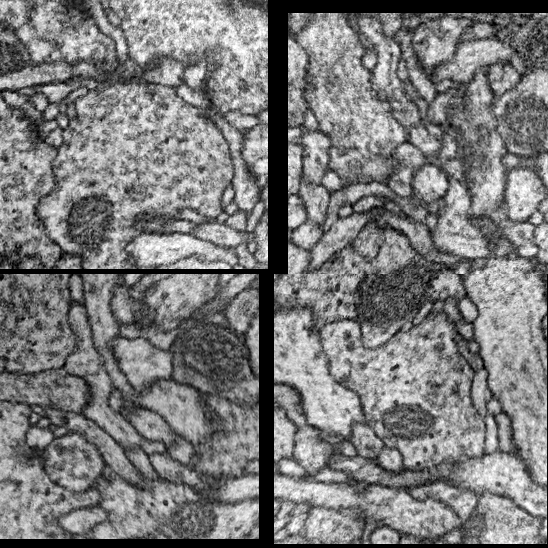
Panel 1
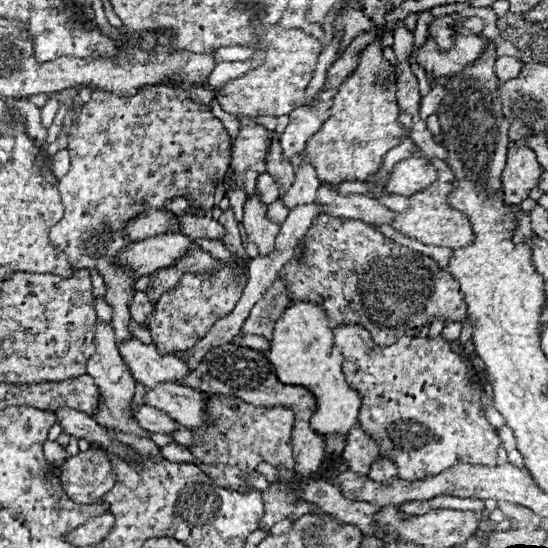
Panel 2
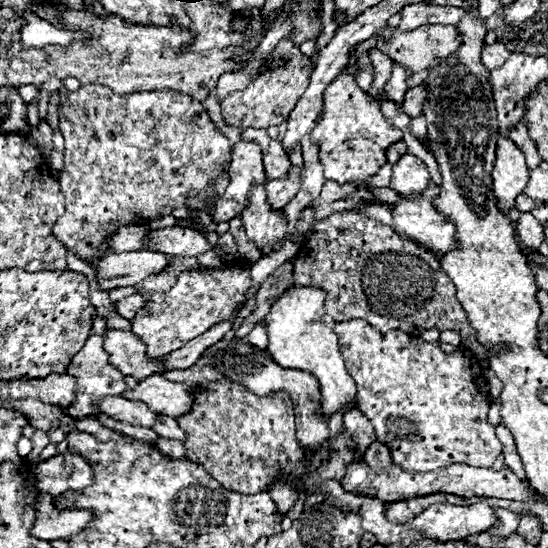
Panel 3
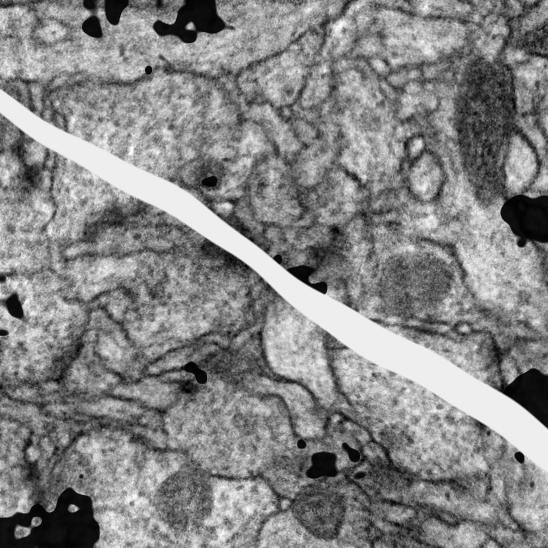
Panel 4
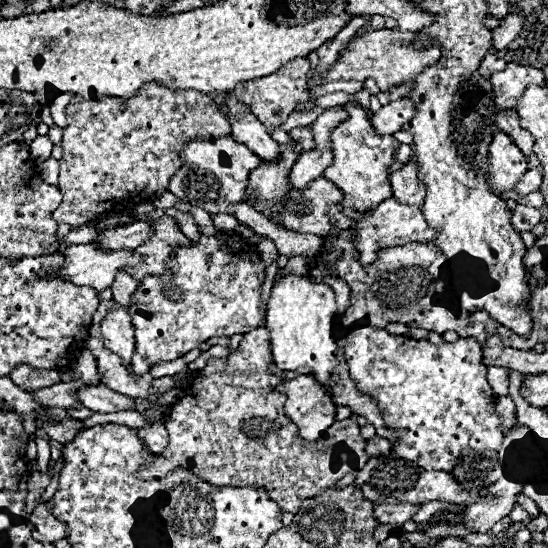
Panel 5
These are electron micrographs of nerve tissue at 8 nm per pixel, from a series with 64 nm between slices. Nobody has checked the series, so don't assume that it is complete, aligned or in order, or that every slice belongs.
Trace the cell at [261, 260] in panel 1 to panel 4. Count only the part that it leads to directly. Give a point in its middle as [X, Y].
[276, 204]

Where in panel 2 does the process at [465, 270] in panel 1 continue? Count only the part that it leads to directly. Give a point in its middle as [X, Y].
[443, 256]

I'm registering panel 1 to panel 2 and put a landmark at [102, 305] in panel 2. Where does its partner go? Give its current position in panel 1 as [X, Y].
[79, 293]

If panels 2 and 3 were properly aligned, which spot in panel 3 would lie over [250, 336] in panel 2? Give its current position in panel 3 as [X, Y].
[247, 329]

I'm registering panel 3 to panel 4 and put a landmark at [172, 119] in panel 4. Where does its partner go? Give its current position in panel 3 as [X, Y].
[166, 141]

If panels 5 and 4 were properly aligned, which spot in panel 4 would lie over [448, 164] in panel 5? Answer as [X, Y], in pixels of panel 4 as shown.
[460, 161]

